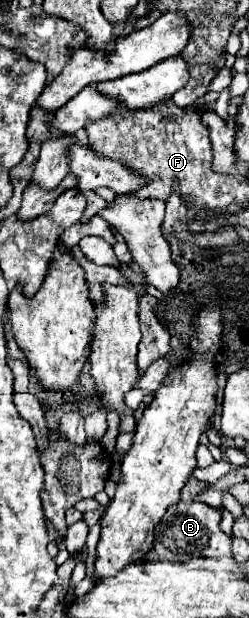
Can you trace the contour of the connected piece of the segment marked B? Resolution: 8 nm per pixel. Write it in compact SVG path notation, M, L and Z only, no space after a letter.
M191 477L191 481L181 491L181 503L171 505L163 519L155 527L155 543L153 549L159 555L159 559L167 561L187 561L195 555L207 555L207 557L231 557L231 537L227 537L219 529L221 513L223 509L209 507L207 503L197 501L195 497L201 495L209 483L199 481Z

